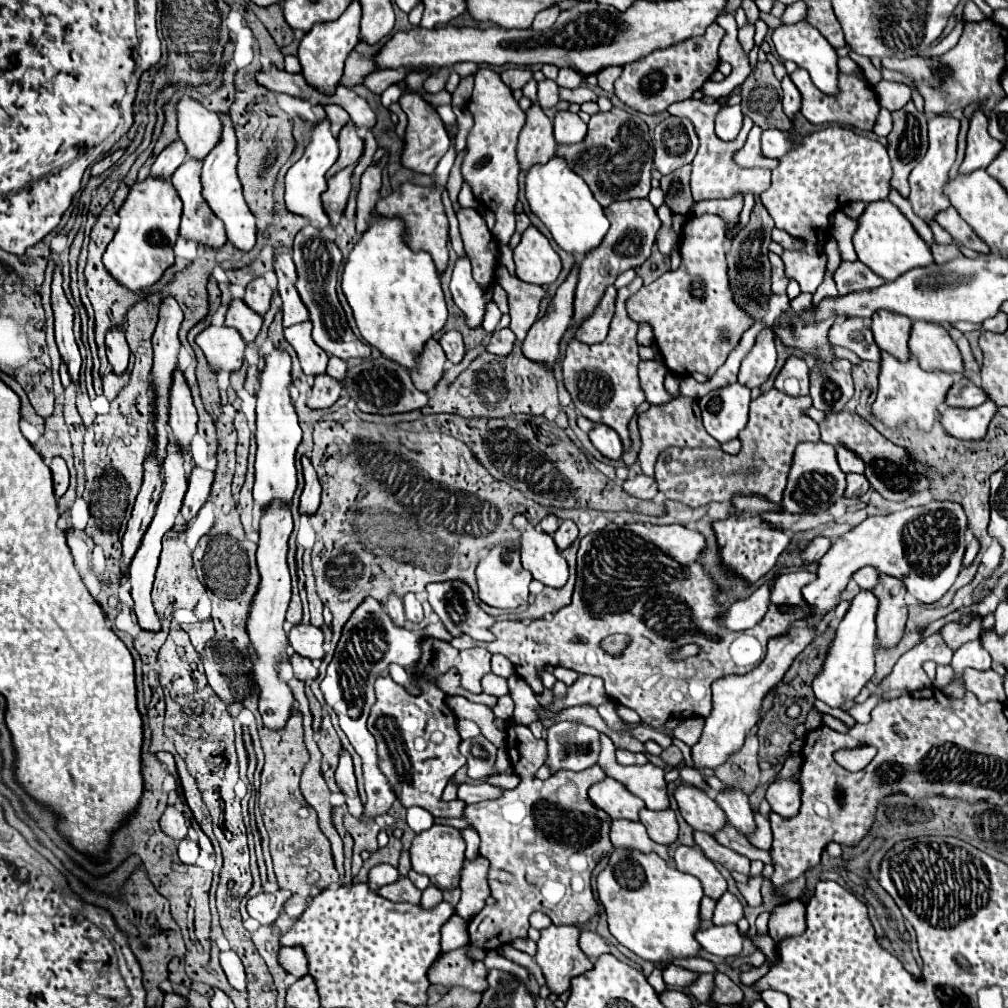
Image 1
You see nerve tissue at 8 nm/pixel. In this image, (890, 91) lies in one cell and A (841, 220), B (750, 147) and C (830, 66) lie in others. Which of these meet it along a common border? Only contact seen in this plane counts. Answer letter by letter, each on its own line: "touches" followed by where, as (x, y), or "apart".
A: apart
B: apart
C: apart

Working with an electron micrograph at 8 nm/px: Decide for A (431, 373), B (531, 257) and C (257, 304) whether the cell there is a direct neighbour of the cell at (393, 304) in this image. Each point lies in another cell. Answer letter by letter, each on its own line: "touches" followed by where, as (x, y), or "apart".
A: touches (420, 353)
B: apart
C: apart

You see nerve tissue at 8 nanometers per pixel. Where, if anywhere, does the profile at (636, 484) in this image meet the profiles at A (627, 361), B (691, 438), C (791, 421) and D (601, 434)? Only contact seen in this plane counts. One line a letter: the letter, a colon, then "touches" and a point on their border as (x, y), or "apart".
A: apart
B: touches (646, 475)
C: touches (657, 486)
D: apart

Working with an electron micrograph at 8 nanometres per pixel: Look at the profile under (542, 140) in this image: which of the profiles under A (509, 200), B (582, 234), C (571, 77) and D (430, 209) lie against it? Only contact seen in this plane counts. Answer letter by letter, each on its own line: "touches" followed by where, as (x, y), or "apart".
A: touches (517, 141)
B: touches (540, 163)
C: apart
D: apart

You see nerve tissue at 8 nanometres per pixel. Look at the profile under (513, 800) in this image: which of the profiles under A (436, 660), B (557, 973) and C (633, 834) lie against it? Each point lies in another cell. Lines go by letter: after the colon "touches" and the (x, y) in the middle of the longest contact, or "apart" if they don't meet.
A: touches (453, 817)
B: touches (567, 924)
C: touches (609, 835)

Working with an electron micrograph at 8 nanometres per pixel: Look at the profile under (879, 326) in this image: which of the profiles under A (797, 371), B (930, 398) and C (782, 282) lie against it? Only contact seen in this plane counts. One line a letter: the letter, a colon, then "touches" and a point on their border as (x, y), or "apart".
A: apart
B: touches (895, 357)
C: apart

